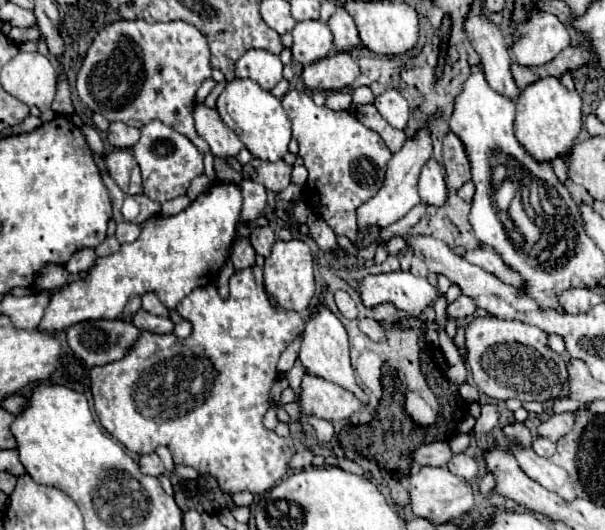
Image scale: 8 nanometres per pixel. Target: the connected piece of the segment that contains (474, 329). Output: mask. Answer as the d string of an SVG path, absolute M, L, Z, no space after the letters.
M482 316L474 318L466 326L466 362L470 366L472 378L482 394L496 400L518 398L522 402L546 402L562 396L562 388L566 384L566 360L548 348L546 332L536 326L524 322L508 322L496 316Z

